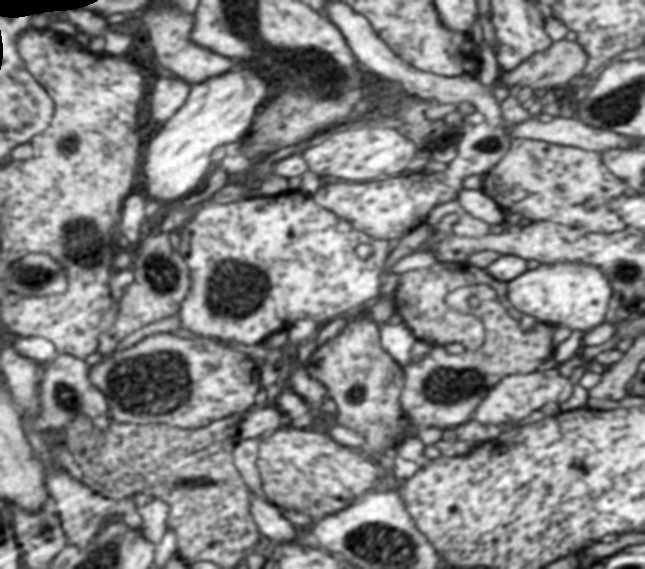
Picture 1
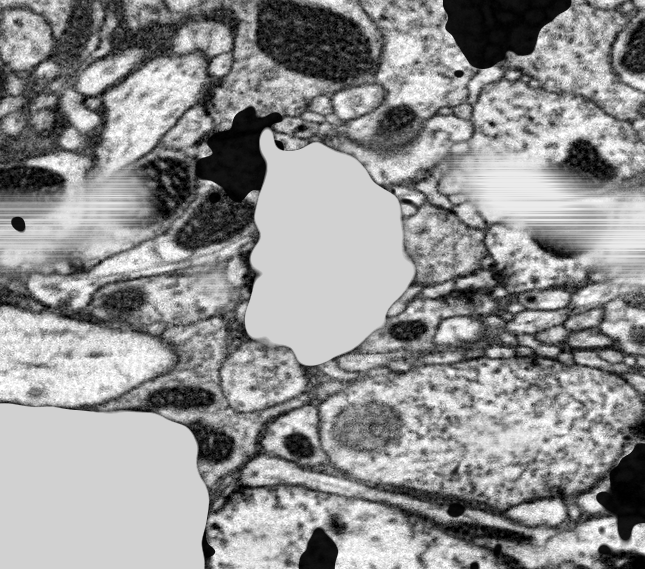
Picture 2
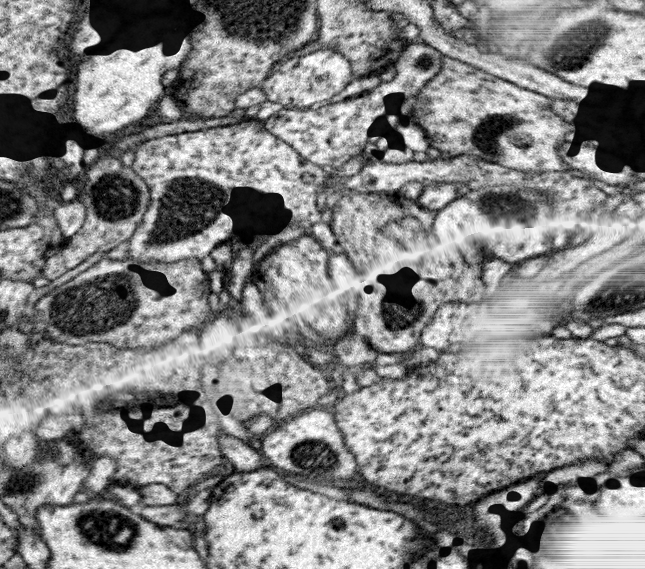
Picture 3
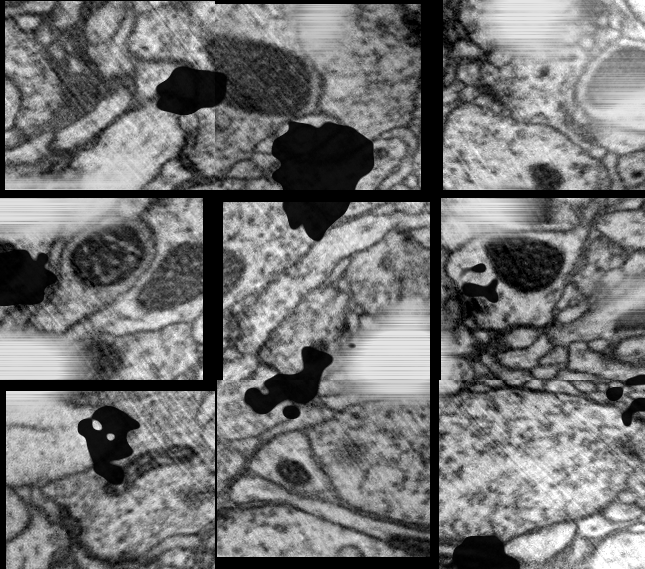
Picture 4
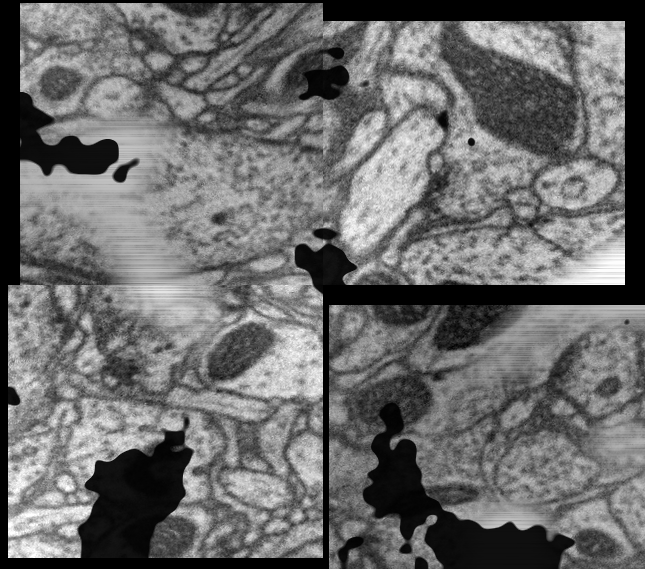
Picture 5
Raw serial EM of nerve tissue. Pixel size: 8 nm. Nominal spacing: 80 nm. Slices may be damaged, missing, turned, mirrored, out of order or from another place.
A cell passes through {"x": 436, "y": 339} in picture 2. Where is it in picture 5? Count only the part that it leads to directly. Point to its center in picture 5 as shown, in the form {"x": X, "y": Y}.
{"x": 113, "y": 98}

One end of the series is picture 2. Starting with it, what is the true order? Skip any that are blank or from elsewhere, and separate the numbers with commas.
2, 4, 5, 3, 1

